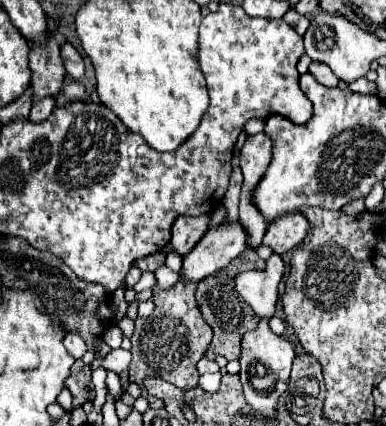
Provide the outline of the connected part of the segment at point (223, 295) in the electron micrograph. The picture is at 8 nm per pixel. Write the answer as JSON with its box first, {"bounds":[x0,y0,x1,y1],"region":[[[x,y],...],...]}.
{"bounds":[197,248,265,360],"region":[[[247,248],[241,256],[237,256],[231,264],[227,264],[225,268],[209,274],[205,280],[201,280],[201,284],[197,286],[197,304],[201,308],[201,314],[205,318],[205,322],[213,328],[213,342],[211,348],[215,356],[223,356],[227,360],[237,360],[239,358],[239,350],[241,350],[241,338],[245,332],[257,328],[257,314],[249,308],[249,304],[245,304],[245,300],[241,300],[241,296],[237,296],[235,290],[235,276],[239,272],[245,270],[261,270],[265,266],[265,260],[261,260],[257,256],[257,252],[253,248]]]}

